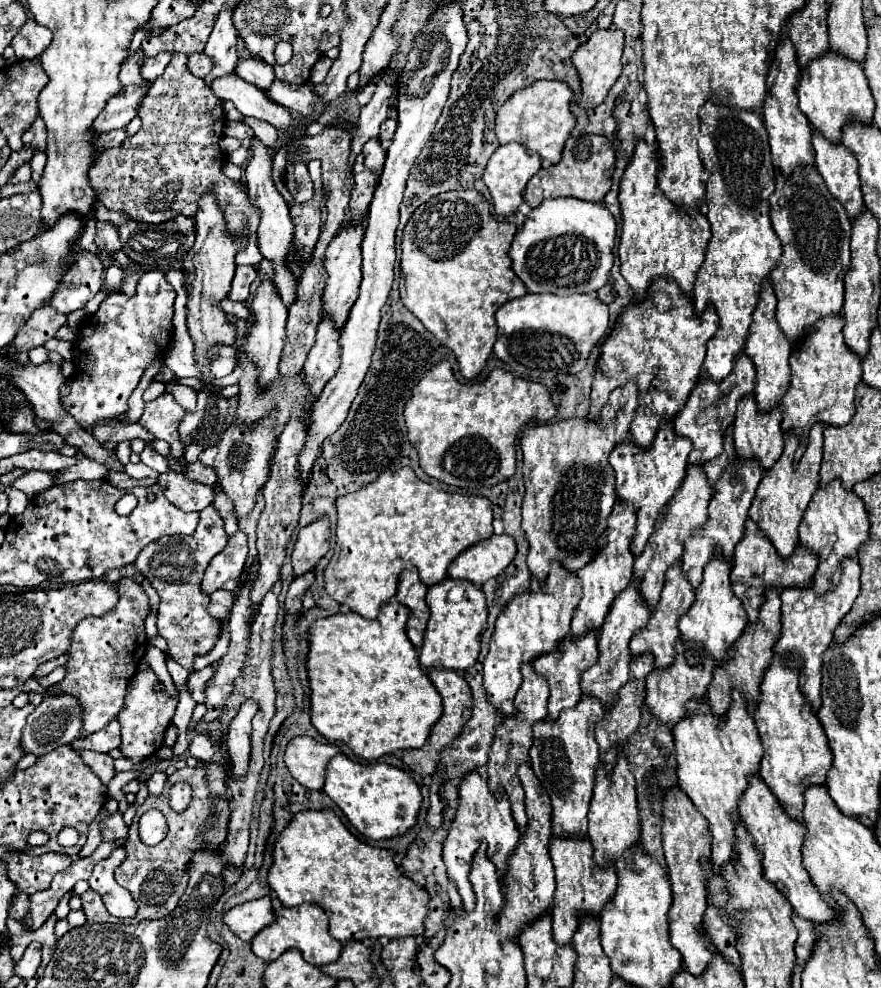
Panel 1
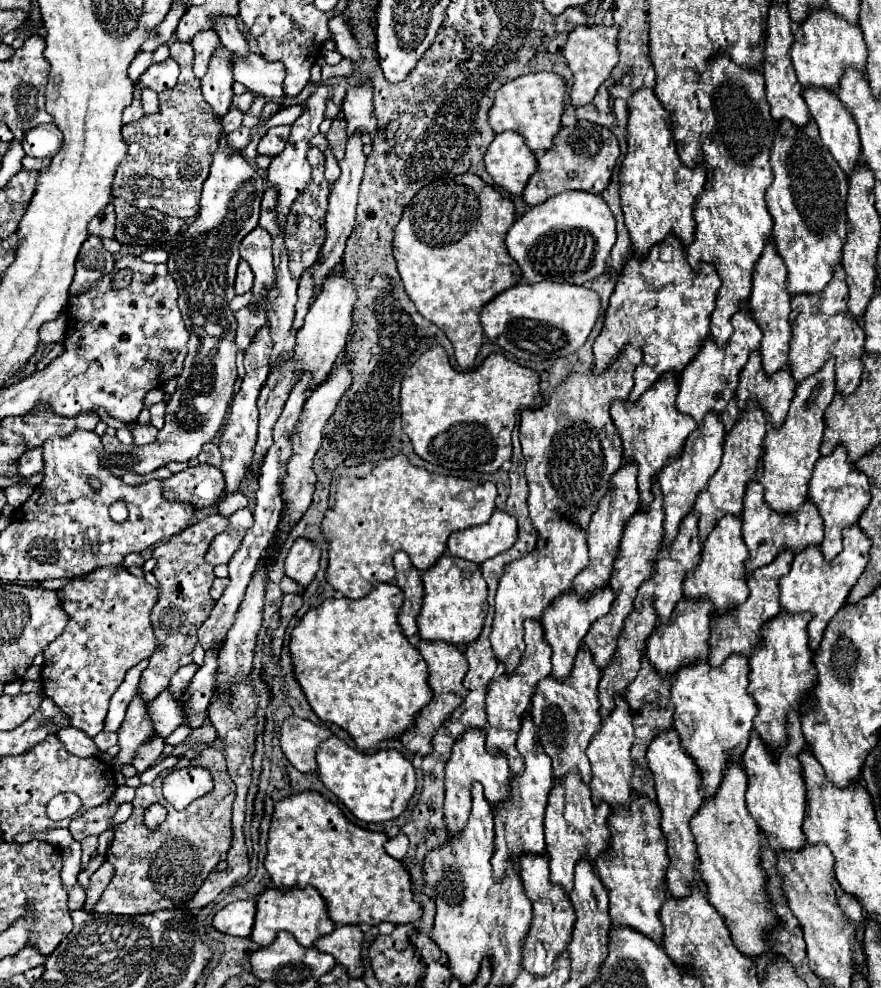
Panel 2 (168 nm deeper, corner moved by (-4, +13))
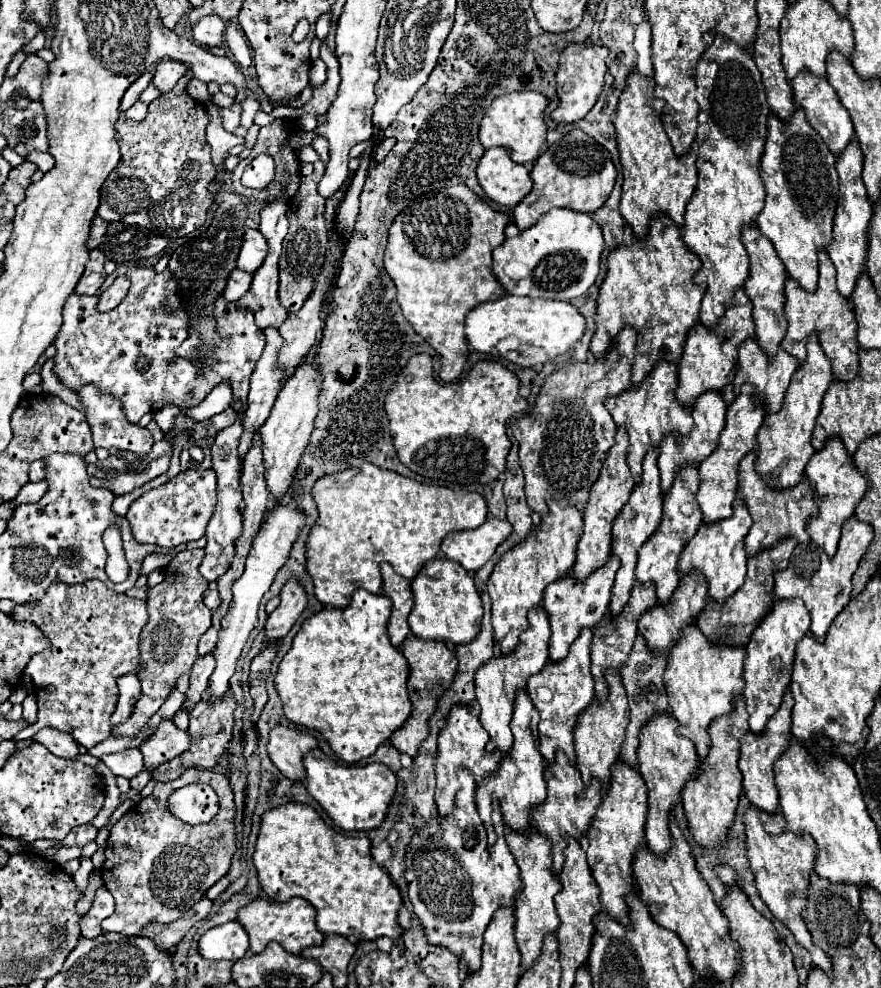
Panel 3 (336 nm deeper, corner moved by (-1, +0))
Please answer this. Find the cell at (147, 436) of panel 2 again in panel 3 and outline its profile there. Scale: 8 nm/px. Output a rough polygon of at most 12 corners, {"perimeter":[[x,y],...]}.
{"perimeter":[[93,385],[79,399],[95,447],[145,455],[153,437]]}

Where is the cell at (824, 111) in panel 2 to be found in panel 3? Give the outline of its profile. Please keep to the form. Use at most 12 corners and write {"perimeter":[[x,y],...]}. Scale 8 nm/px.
{"perimeter":[[799,73],[795,103],[833,155],[853,123],[827,79]]}

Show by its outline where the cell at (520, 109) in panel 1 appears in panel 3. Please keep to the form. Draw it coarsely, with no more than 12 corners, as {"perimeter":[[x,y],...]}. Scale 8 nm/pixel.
{"perimeter":[[497,97],[479,125],[485,149],[533,163],[547,139],[549,99]]}

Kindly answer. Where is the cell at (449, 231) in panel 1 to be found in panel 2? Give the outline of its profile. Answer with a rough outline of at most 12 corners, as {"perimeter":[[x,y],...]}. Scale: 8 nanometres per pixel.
{"perimeter":[[424,186],[394,230],[416,310],[470,368],[480,310],[520,280],[510,198]]}

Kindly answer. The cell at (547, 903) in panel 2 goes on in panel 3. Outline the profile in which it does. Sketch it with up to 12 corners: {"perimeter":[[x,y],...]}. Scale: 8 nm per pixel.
{"perimeter":[[505,833],[521,871],[515,939],[521,967],[541,955],[555,935],[551,841]]}

